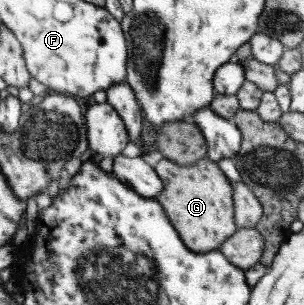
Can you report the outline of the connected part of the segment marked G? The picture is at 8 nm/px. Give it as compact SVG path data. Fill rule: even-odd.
M206 157L184 166L163 158L154 164L153 169L161 182L160 194L154 199L160 202L168 222L172 222L184 246L194 253L217 250L224 239L237 229L230 181L218 169L218 165Z

